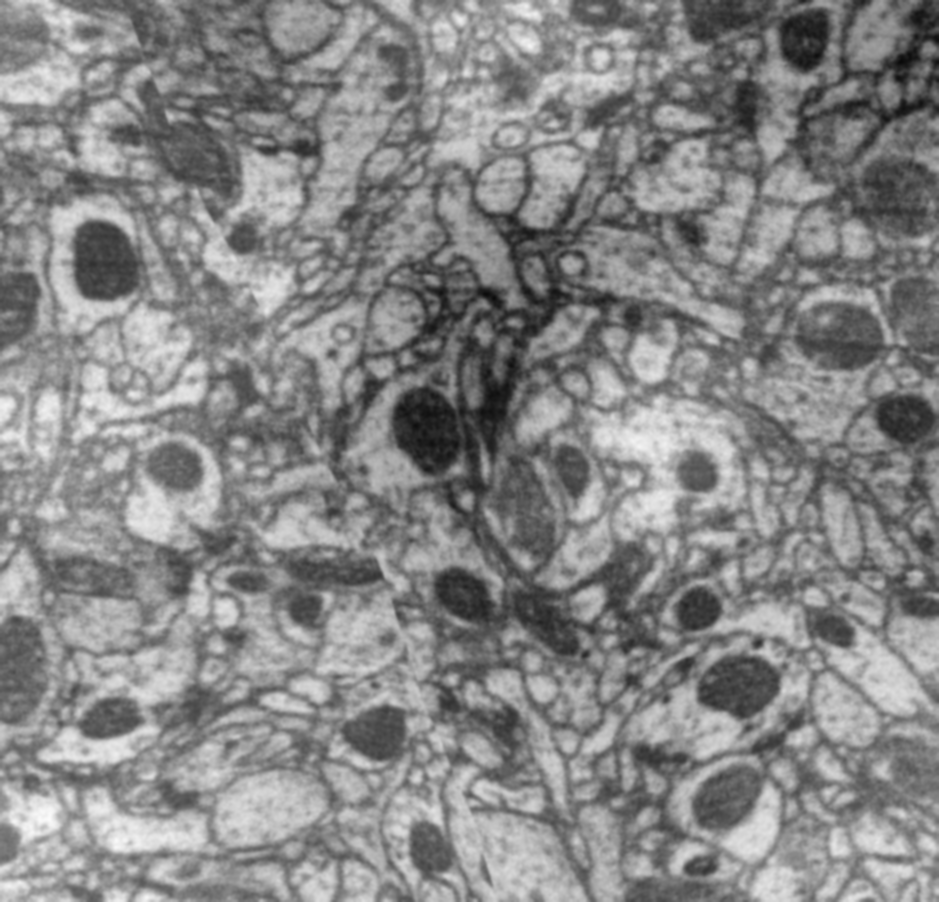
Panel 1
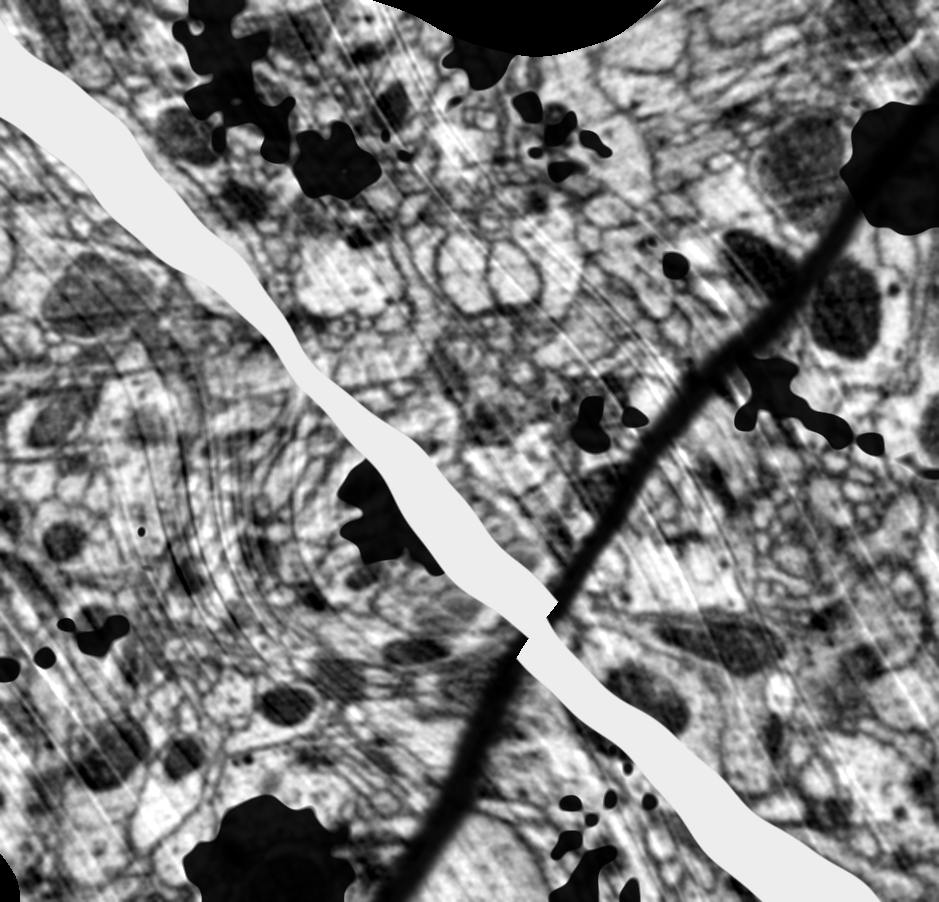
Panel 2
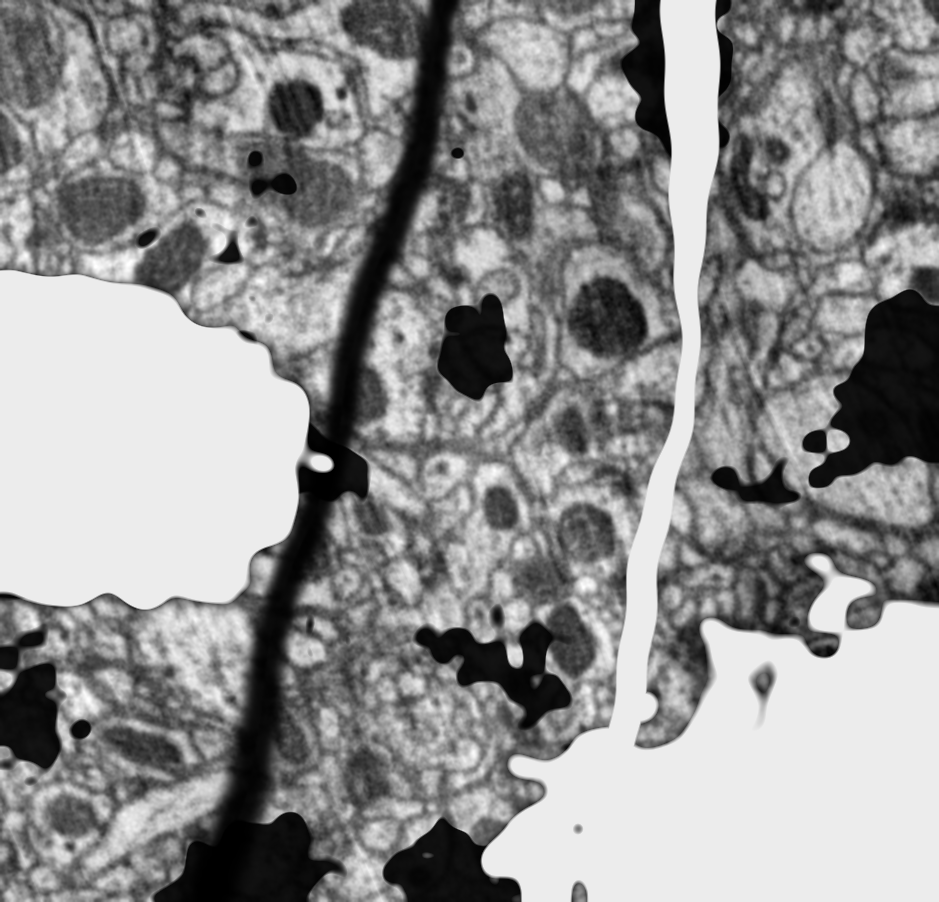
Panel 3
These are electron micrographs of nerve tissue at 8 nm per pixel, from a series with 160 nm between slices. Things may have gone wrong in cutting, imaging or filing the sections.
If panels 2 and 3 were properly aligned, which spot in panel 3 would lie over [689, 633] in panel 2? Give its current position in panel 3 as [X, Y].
[531, 277]

